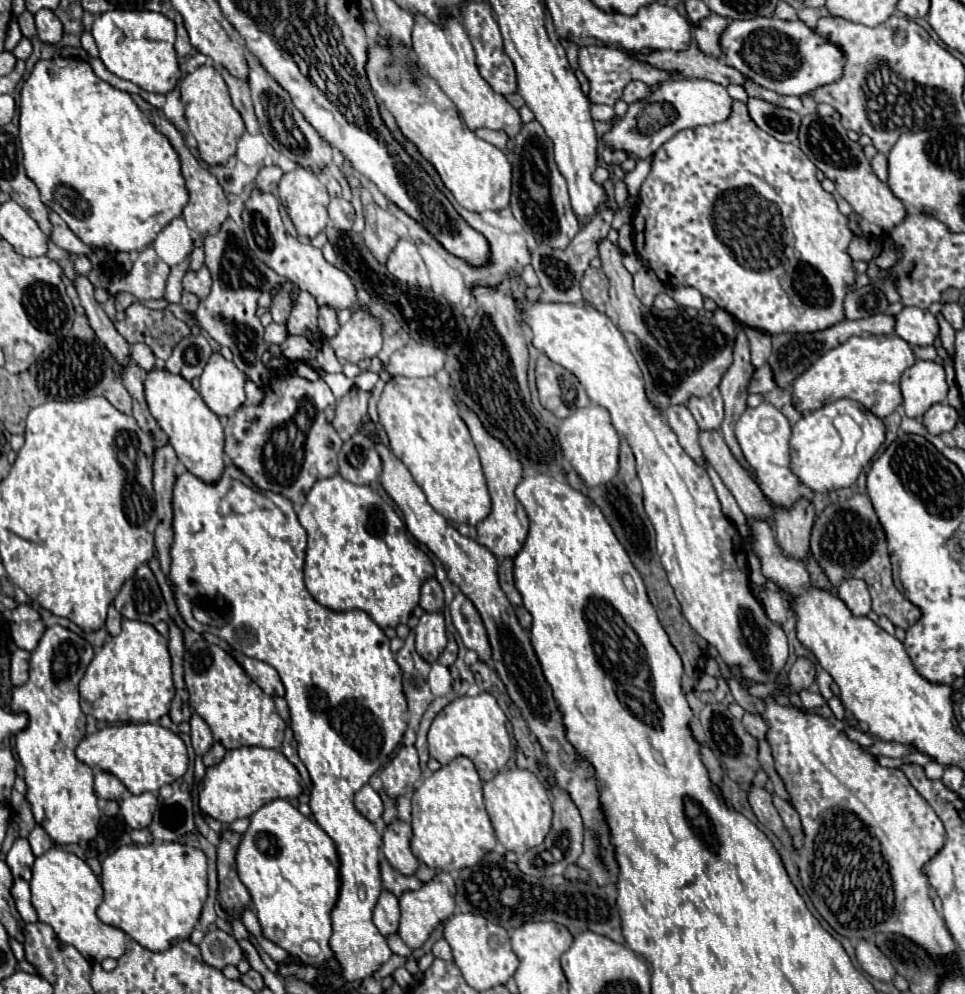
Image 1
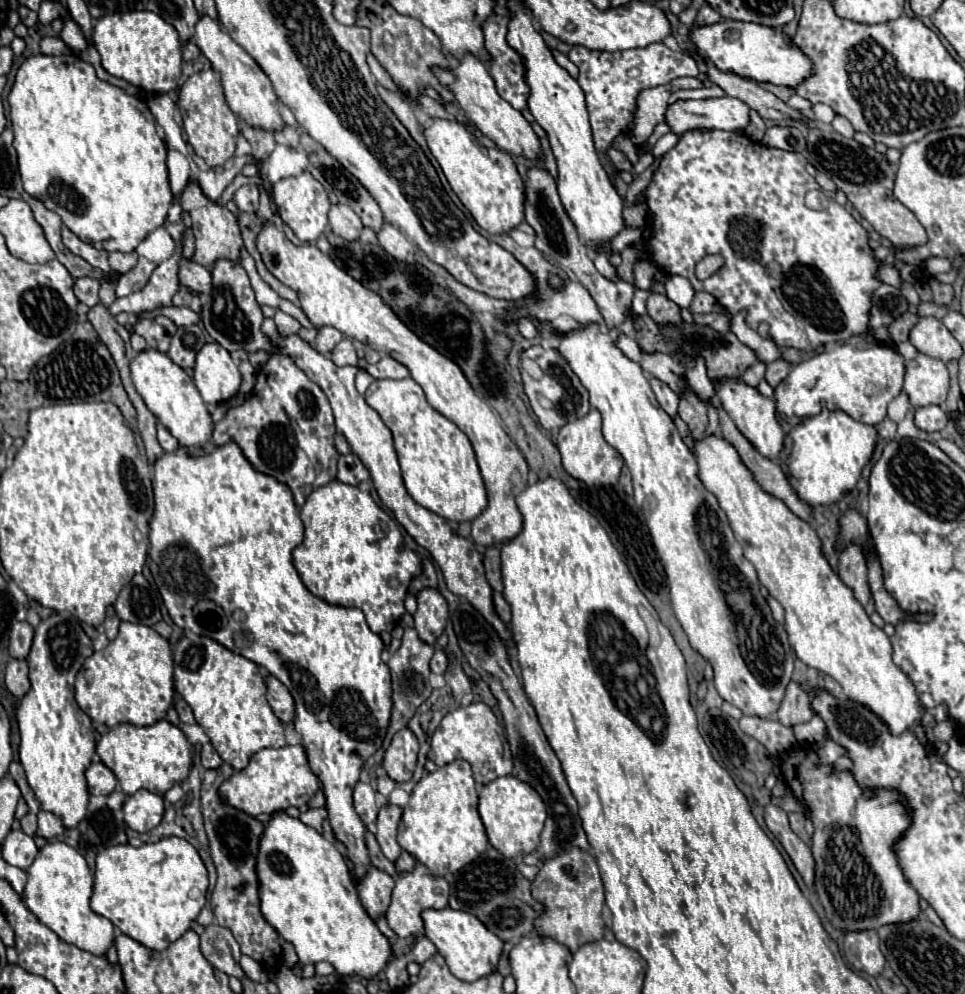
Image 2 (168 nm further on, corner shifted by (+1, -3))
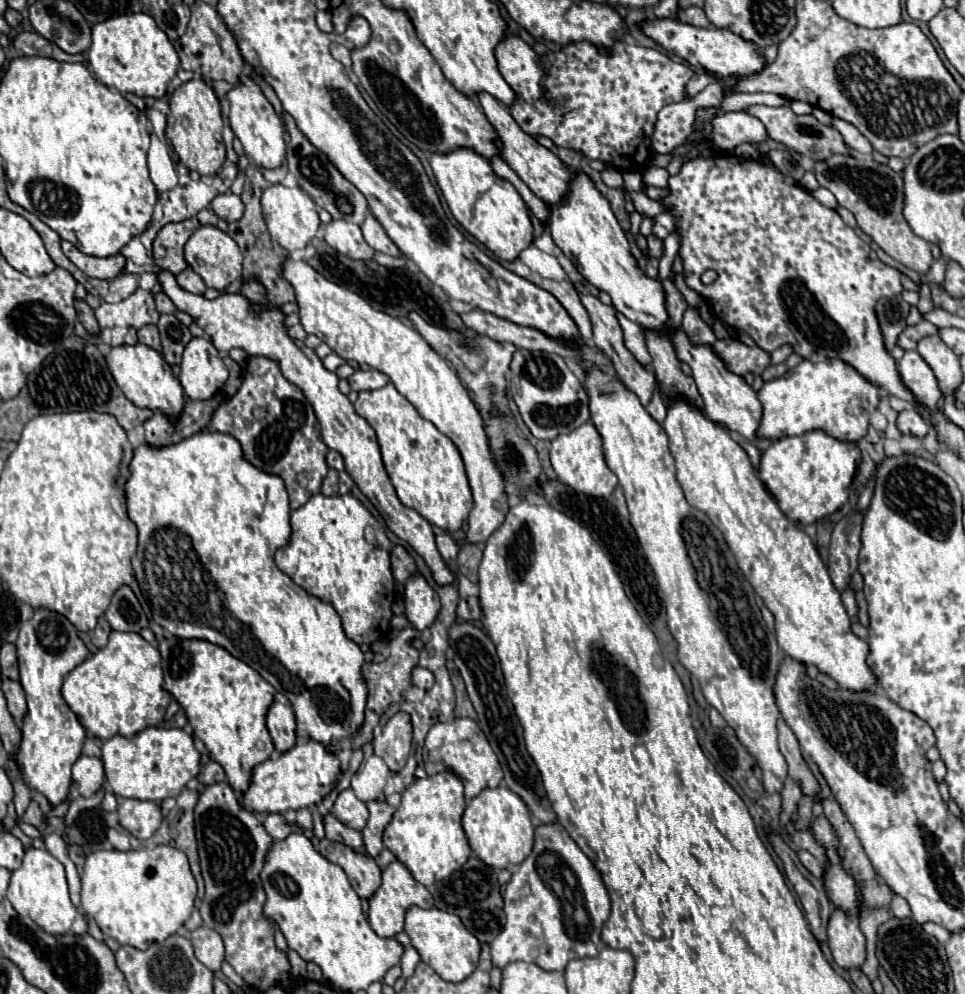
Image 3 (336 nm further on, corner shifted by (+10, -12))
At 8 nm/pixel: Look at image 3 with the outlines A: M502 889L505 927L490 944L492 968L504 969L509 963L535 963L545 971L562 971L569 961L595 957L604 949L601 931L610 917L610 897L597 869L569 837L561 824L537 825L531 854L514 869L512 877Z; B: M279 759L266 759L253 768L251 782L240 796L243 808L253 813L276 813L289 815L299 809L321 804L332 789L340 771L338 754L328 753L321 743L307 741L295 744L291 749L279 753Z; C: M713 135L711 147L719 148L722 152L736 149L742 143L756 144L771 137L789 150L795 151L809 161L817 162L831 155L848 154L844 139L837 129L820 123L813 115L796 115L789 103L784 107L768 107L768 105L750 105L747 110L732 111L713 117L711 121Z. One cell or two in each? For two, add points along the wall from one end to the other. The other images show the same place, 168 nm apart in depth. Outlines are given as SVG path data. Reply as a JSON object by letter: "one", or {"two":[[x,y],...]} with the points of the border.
{"A":"one","B":"one","C":{"two":[[745,112],[752,114],[764,126],[768,136]]}}

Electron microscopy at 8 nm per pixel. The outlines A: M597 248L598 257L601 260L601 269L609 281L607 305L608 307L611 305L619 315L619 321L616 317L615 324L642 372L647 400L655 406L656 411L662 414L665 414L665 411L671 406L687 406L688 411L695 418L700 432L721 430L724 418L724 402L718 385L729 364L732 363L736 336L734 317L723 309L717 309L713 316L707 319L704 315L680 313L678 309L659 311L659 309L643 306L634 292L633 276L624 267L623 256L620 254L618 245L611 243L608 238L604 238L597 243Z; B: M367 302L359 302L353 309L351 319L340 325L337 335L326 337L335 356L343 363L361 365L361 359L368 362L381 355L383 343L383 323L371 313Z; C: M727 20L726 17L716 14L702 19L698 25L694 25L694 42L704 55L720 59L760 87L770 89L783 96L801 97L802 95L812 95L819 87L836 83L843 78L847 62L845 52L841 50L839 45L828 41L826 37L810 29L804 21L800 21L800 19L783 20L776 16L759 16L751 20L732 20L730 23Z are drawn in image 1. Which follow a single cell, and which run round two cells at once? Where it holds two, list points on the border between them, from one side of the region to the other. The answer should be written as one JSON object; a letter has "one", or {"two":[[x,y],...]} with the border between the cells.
{"A":{"two":[[717,388],[715,387],[708,394],[700,398],[693,397],[687,405]]},"B":"one","C":{"two":[[728,23],[719,37],[720,58]]}}

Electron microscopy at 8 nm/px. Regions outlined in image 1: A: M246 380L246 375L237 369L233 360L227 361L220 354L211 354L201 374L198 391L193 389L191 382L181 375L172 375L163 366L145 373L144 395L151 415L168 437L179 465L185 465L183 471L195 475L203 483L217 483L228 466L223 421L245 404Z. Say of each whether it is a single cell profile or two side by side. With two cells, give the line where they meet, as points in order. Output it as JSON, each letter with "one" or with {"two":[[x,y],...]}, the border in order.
{"A":{"two":[[198,391],[204,404],[223,420]]}}

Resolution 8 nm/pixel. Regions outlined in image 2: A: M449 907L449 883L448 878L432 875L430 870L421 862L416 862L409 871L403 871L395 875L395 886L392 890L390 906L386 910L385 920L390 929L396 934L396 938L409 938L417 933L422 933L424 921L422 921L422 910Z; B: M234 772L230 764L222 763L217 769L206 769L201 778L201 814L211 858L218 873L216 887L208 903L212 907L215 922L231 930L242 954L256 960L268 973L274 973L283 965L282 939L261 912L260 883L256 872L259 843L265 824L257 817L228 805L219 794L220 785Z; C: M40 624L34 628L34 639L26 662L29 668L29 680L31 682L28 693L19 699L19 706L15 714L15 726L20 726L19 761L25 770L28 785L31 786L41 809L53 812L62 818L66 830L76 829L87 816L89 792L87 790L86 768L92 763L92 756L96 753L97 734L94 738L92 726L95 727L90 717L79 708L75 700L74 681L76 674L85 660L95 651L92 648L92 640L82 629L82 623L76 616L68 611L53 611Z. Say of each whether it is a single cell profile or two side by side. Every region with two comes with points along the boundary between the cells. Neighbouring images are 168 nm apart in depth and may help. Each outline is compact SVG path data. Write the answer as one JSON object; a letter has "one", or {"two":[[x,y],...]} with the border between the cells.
{"A":"one","B":"one","C":"one"}

